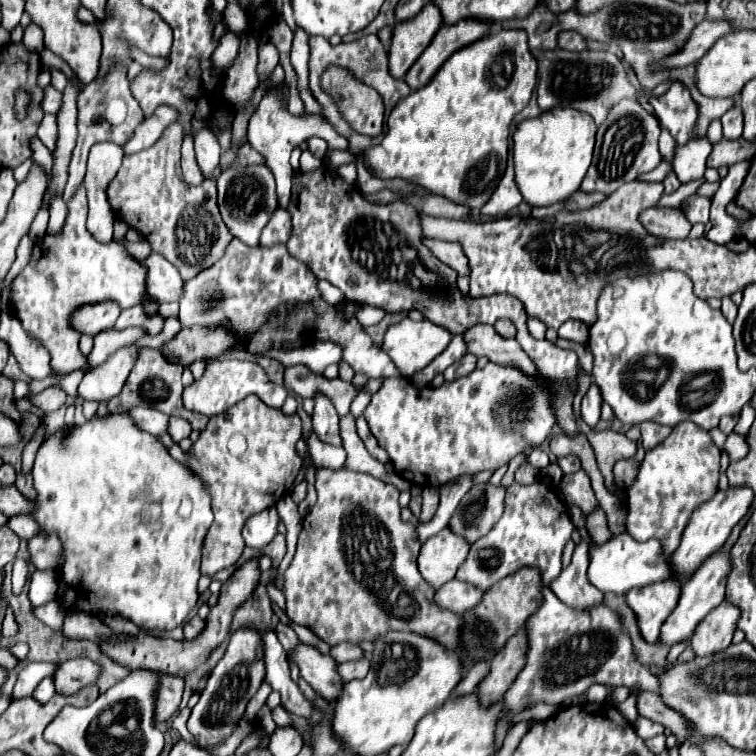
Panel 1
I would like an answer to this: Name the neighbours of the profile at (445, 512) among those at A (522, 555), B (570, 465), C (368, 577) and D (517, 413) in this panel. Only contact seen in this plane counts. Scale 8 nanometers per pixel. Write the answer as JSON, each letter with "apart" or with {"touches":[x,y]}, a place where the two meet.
{"A":"apart","B":"apart","C":{"touches":[417,534]},"D":{"touches":[455,478]}}

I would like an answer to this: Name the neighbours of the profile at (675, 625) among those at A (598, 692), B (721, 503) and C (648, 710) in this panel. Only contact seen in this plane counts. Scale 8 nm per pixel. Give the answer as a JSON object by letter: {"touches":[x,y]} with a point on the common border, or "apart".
{"A":"apart","B":{"touches":[700,565]},"C":"apart"}

